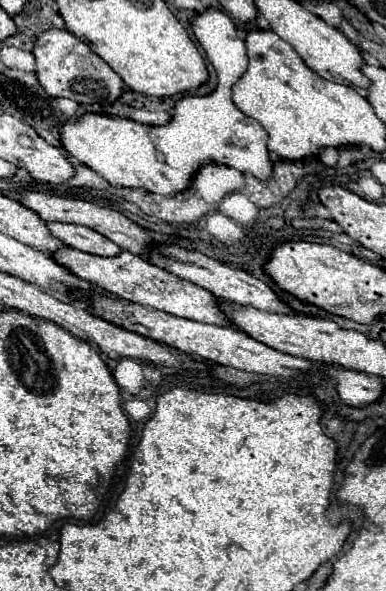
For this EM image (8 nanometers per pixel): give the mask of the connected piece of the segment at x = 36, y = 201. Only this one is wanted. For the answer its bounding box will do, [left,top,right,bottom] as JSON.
[20,192,152,256]

